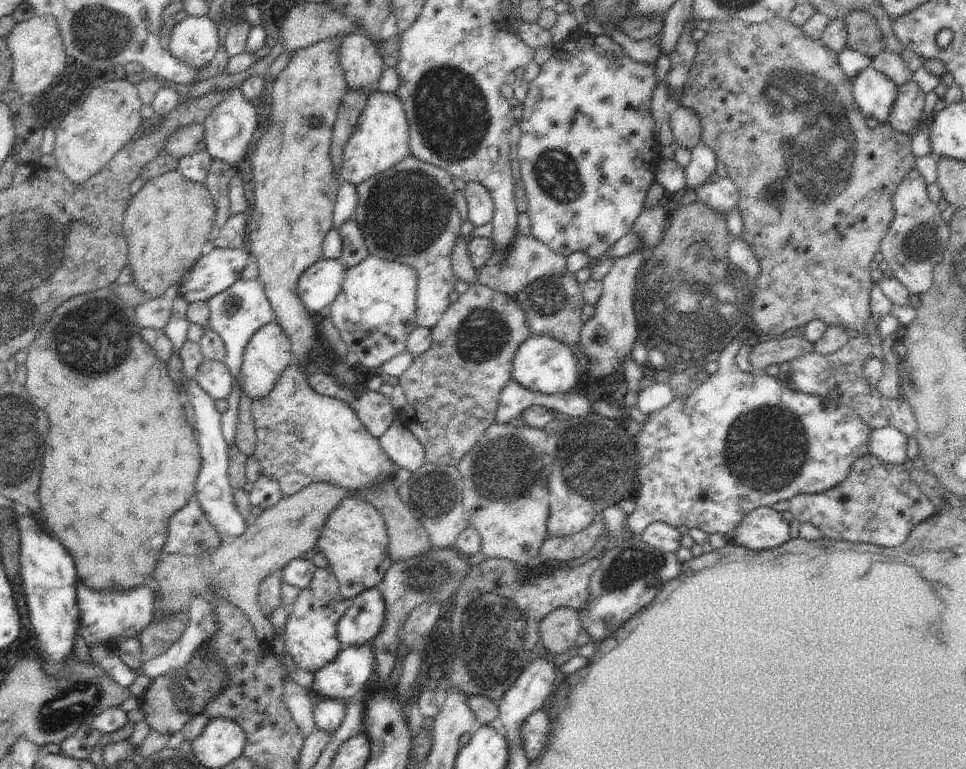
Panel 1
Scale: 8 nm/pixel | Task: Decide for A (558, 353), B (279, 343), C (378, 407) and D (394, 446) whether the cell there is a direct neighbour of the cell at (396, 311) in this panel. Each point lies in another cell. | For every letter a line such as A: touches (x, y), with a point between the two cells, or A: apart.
A: apart
B: apart
C: apart
D: apart

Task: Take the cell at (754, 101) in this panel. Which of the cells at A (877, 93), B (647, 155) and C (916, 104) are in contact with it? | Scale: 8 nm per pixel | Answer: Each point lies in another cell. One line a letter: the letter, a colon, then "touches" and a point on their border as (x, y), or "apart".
A: touches (855, 101)
B: apart
C: touches (896, 129)

